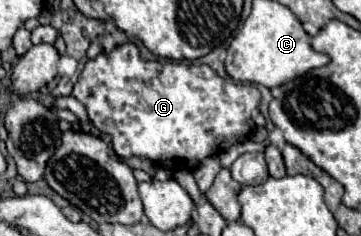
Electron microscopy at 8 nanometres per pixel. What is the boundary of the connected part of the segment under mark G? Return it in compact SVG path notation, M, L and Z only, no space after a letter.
M134 44L116 46L110 54L98 54L88 60L74 84L72 96L86 108L88 118L100 130L112 136L112 148L122 158L148 158L168 170L192 172L206 156L222 154L232 144L248 140L254 130L252 112L258 108L260 92L252 84L220 78L206 64L142 60Z

